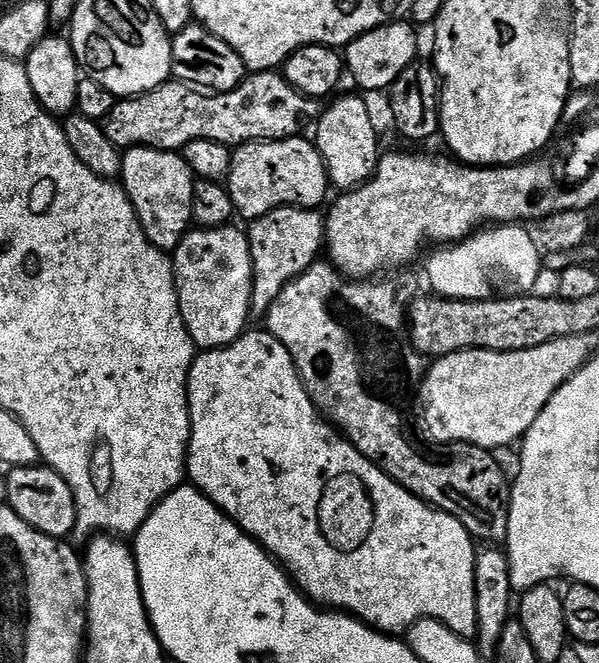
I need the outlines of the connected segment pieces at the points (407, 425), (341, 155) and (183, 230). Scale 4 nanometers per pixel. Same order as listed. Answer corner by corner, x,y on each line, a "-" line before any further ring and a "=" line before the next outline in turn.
317,262
311,264
308,269
298,278
294,278
282,290
282,294
278,294
278,298
274,302
274,306
270,306
266,317
267,331
272,333
274,338
278,338
278,342
282,342
282,346
286,346
286,350
290,354
290,358
294,362
296,372
300,376
300,381
304,384
304,389
308,392
313,406
317,412
328,421
329,424
335,426
342,433
344,439
348,440
363,454
367,460
374,466
378,466
387,476
394,482
398,482
410,494
414,494
418,499
425,500
431,504
433,508
442,510
446,514
450,514
454,518
458,518
458,522
462,522
462,526
466,526
466,530
472,535
473,541
483,542
488,546
500,546
508,539
508,501
510,499
510,480
504,477
504,472
500,469
500,464
495,460
493,453
486,448
479,448
473,444
438,444
422,435
421,425
418,423
418,408
408,397
408,388
413,390
419,389
424,383
424,374
426,371
425,357
420,355
420,351
412,345
412,339
408,336
408,307
412,305
412,301
418,295
416,284
408,276
400,276
404,274
392,274
387,278
369,278
366,280
353,280
347,276
343,276
331,262
=
337,95
329,108
321,111
316,124
314,143
324,160
328,171
328,182
333,189
341,193
351,192
353,188
361,188
367,180
371,180
376,167
380,165
382,149
376,137
376,128
372,125
372,112
368,104
360,96
=
130,148
123,153
119,179
136,211
146,238
155,248
169,254
184,241
192,222
192,199
196,180
180,152
163,152
157,148

